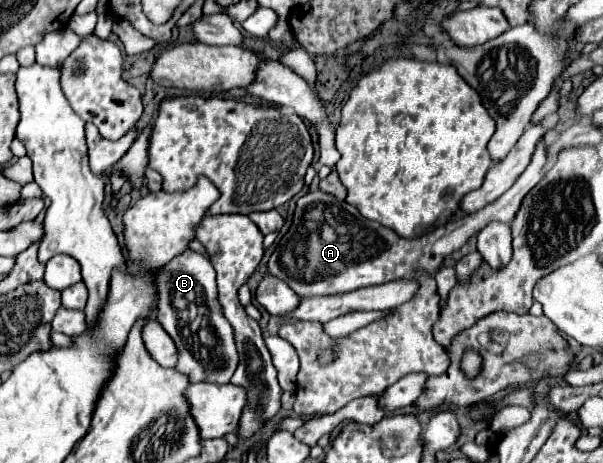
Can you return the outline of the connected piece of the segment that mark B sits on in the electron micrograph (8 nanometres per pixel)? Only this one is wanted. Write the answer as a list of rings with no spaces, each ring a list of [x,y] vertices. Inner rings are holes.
[[[186,249],[180,257],[168,261],[160,273],[152,273],[152,277],[158,295],[158,321],[174,339],[180,353],[178,371],[186,373],[192,383],[230,383],[238,365],[238,351],[232,327],[224,319],[218,303],[216,273],[210,261],[202,253]]]

